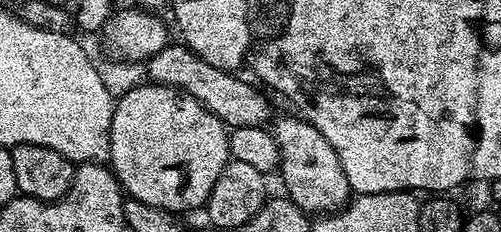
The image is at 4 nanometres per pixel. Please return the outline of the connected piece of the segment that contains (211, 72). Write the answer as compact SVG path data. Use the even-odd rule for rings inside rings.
M168 43L157 55L146 62L145 68L152 82L157 85L168 85L187 93L197 103L201 103L217 119L221 119L228 130L237 127L266 126L272 120L271 105L267 102L266 92L258 93L247 81L242 81L235 73L226 73L213 63L205 63L192 49L182 43Z

